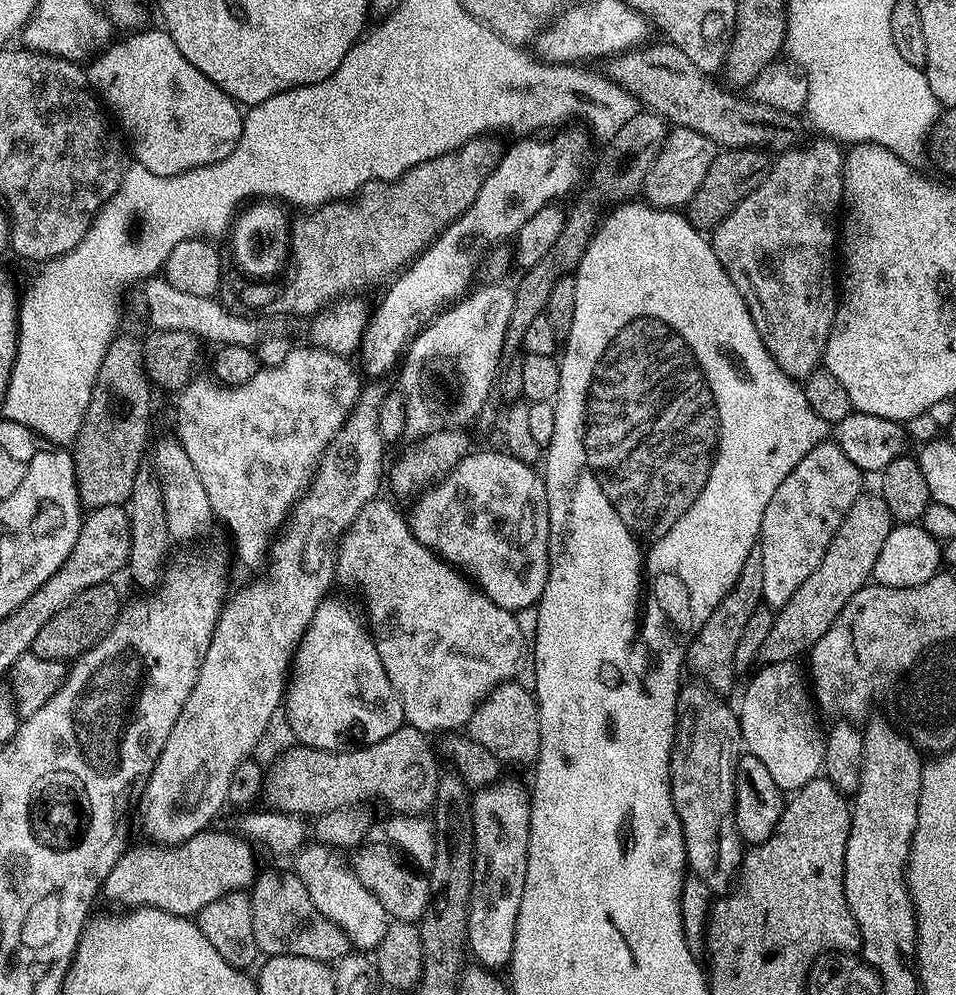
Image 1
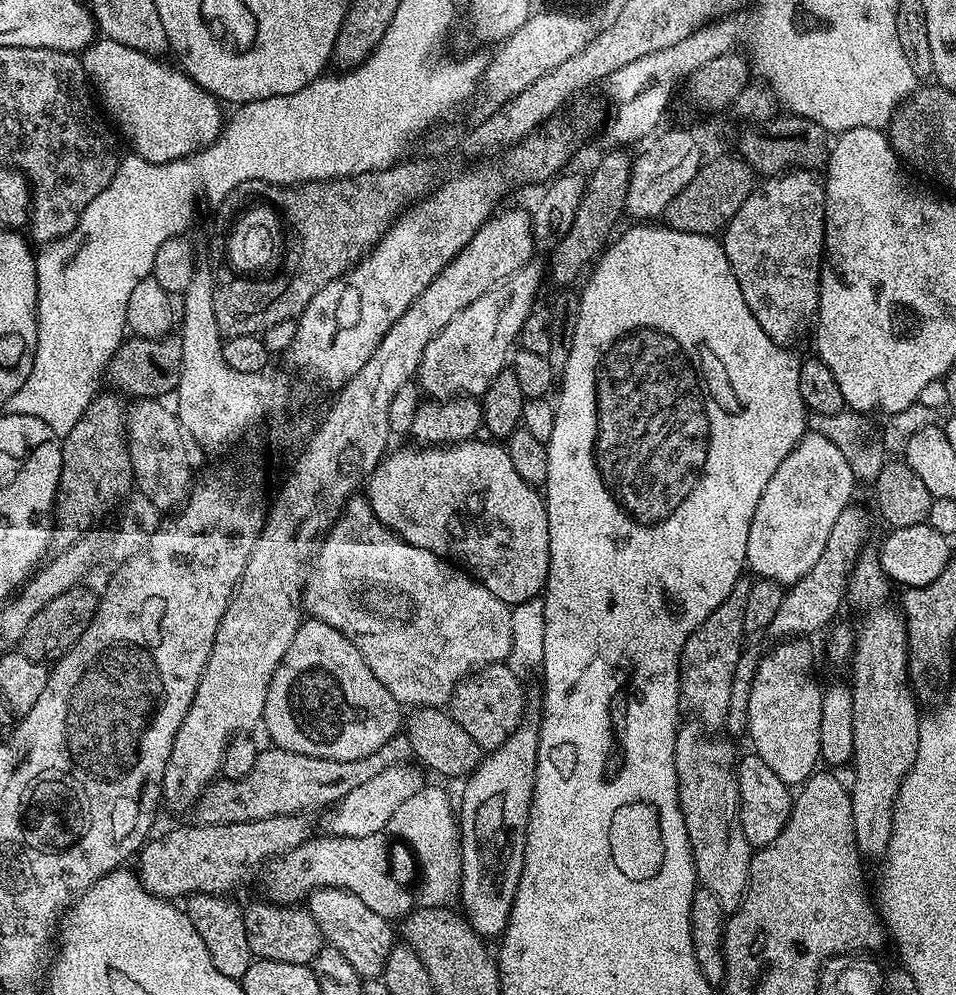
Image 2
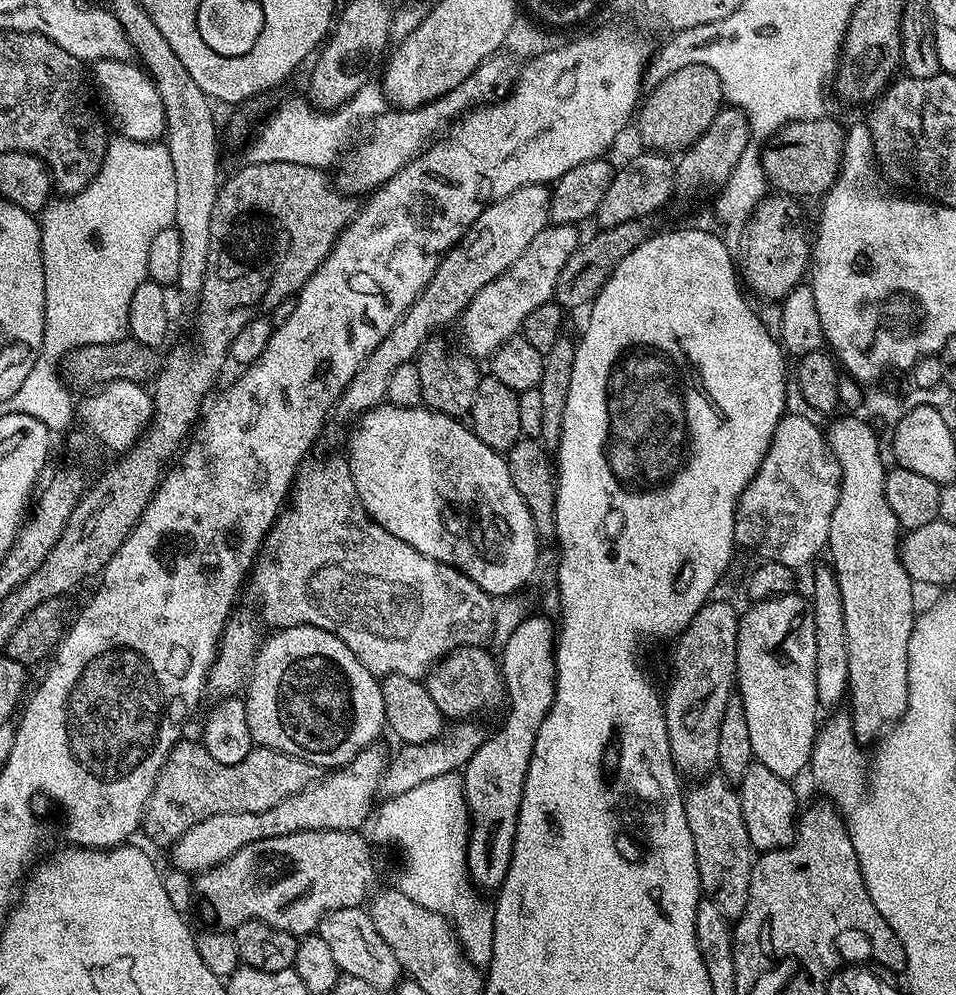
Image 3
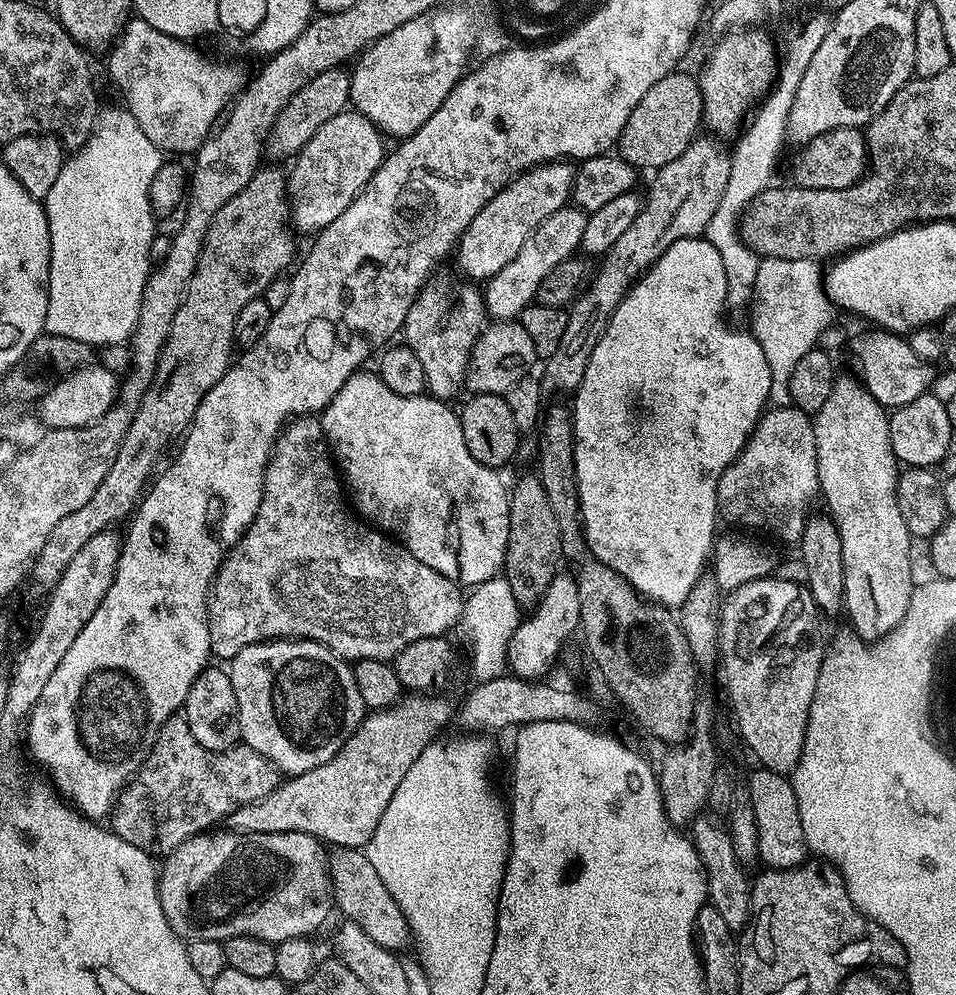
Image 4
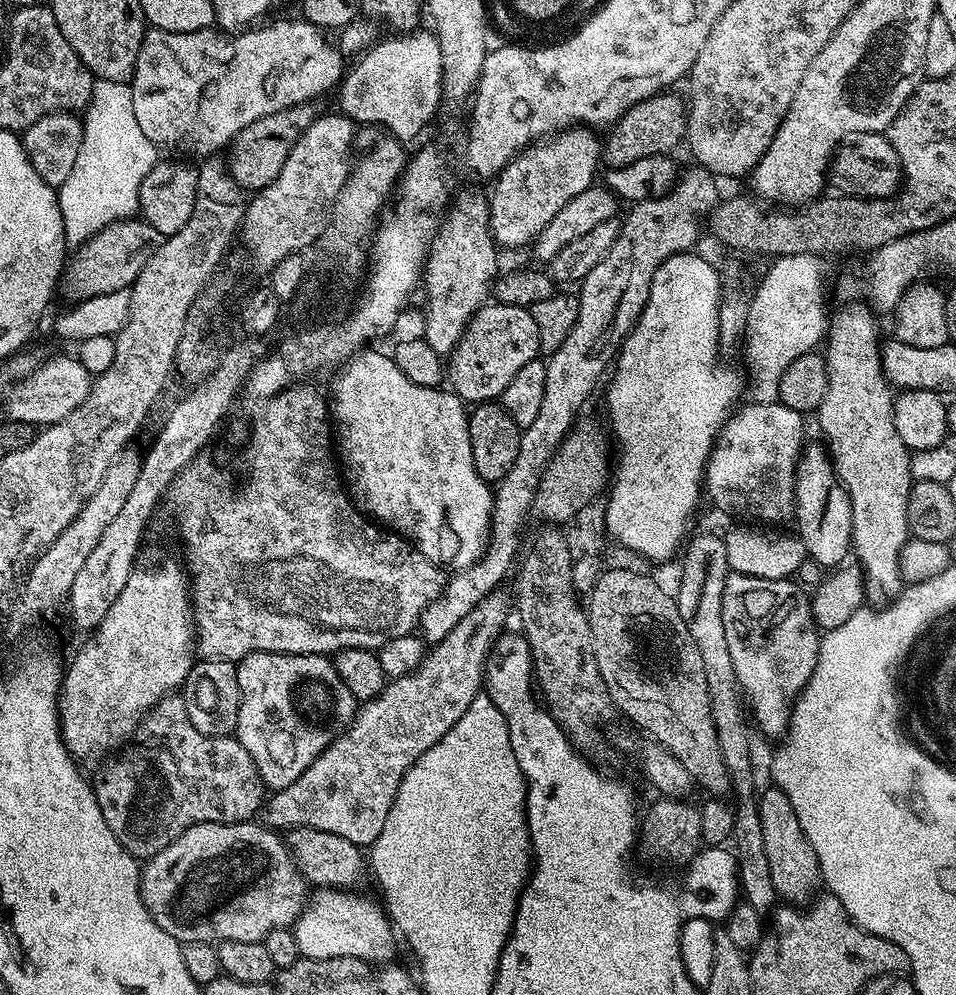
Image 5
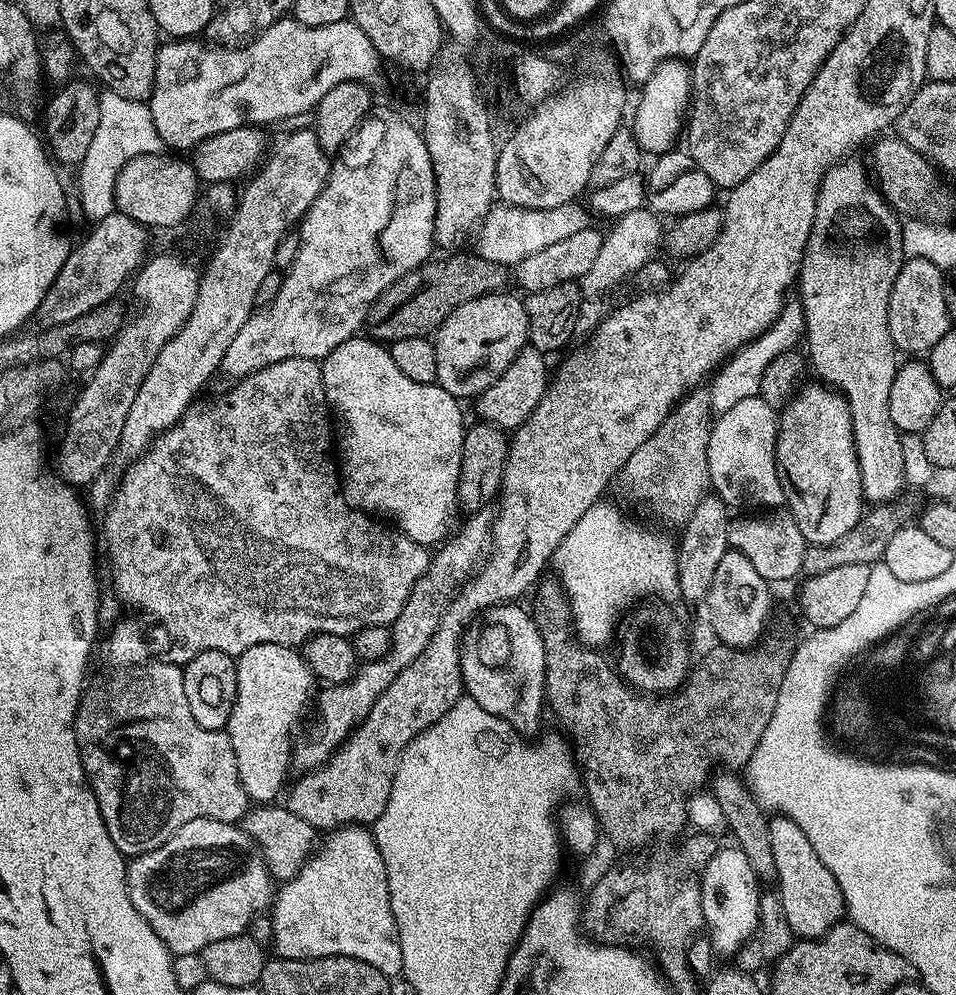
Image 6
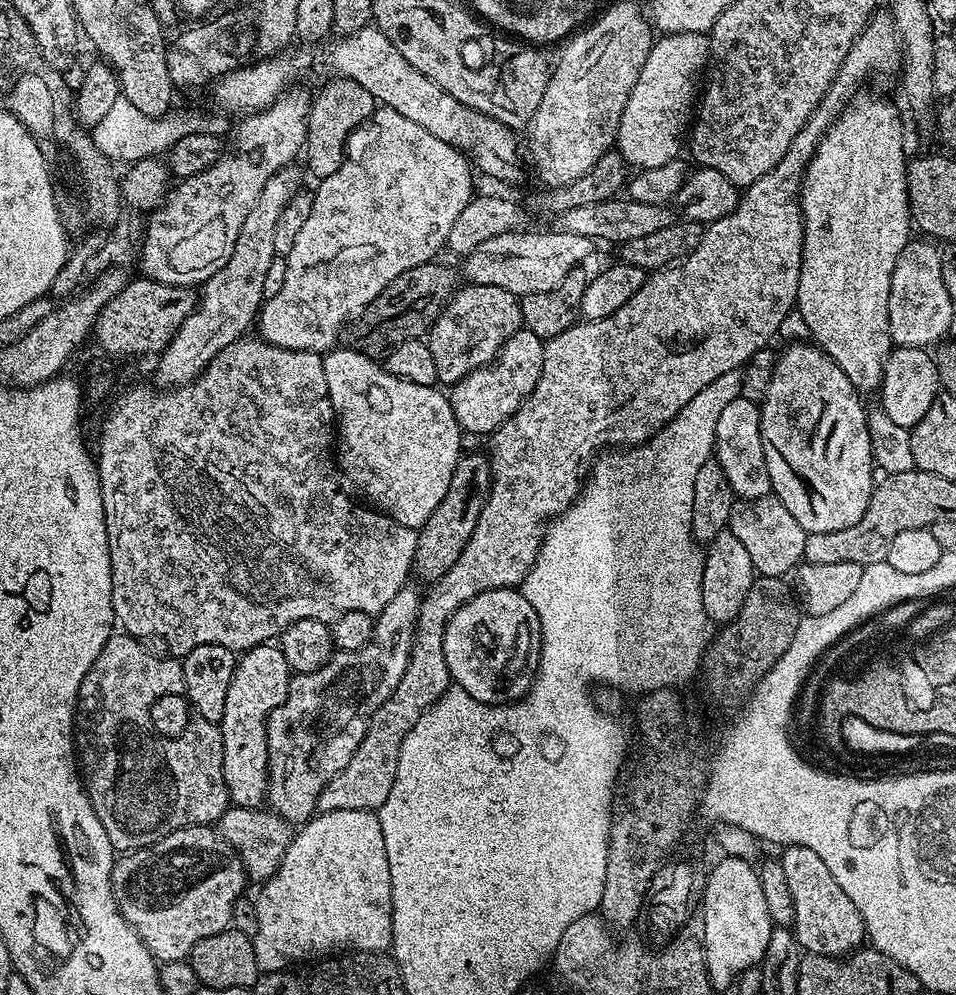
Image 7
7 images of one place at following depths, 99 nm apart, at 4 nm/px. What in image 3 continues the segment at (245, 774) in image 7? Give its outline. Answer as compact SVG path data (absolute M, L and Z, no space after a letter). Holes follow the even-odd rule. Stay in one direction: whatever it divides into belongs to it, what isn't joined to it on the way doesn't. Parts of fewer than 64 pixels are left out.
M290 626L289 628L273 631L271 634L273 636L269 640L267 637L261 643L260 649L256 652L256 657L252 659L252 666L246 681L246 691L242 696L246 706L246 722L250 726L253 745L261 748L273 748L282 754L302 758L306 762L316 764L322 770L342 768L344 765L349 764L362 749L373 747L379 741L376 739L379 738L380 731L385 731L386 728L382 690L380 689L380 680L375 674L370 670L366 670L366 666L362 666L362 662L358 662L358 658L354 658L354 650L350 650L350 646L346 646L346 642L342 642L342 638L314 626Z

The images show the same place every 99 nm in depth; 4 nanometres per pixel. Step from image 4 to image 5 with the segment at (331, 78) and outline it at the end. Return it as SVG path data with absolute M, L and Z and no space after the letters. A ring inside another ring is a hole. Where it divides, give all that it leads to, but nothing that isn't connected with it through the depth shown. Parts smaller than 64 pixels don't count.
M312 102L290 106L286 110L278 110L278 114L270 114L266 118L250 122L246 130L242 130L233 138L226 152L226 167L232 181L248 194L258 193L266 186L270 186L270 182L278 178L286 158L290 158L294 142L298 142L298 138L302 138L302 134L306 134L309 126L316 121L316 107L317 105Z

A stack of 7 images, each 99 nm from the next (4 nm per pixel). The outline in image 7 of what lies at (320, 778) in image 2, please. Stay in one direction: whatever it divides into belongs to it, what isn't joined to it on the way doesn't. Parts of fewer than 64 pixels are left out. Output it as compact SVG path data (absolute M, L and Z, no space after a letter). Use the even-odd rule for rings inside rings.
M127 634L112 635L106 642L106 646L102 646L98 658L94 658L86 678L82 678L82 686L76 696L74 743L76 745L78 767L82 773L82 787L88 793L90 802L94 806L94 814L98 814L98 822L102 822L102 827L106 829L106 838L110 838L113 849L120 854L150 846L161 840L163 836L168 836L174 830L182 830L195 824L215 825L223 812L230 806L228 791L222 774L222 742L224 739L219 727L206 722L206 718L202 718L202 714L192 711L192 703L188 701L186 696L183 663L179 659L169 658L164 654L155 656L154 653L147 652L144 648L147 647L135 636Z

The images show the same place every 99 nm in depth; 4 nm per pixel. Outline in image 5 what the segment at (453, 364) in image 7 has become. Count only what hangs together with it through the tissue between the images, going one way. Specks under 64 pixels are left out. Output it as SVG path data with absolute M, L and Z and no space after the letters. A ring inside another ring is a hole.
M485 303L470 318L462 338L456 344L456 349L446 360L446 384L461 400L469 405L483 404L484 401L495 401L503 397L506 386L514 382L518 370L526 366L526 362L537 359L541 355L538 325L534 323L528 308L519 308L516 304Z

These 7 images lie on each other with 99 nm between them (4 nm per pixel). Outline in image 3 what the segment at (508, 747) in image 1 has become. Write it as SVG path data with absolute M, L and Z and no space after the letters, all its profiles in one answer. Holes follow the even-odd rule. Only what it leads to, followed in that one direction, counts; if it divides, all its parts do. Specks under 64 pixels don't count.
M482 646L456 648L448 656L442 657L426 677L426 687L434 706L442 710L445 718L452 722L464 722L476 718L483 708L499 702L505 695L501 665L497 657L491 656Z

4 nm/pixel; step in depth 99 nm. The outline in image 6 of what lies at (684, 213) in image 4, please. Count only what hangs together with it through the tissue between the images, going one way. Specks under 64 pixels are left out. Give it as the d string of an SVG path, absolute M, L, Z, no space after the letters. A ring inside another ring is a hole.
M645 206L638 210L630 210L630 214L615 217L612 229L607 229L602 250L598 250L598 258L594 258L594 263L590 265L590 270L580 281L580 291L583 296L583 303L580 306L580 319L578 321L579 331L585 334L591 333L593 329L600 324L602 317L605 315L604 304L596 300L599 296L604 296L607 292L615 290L619 284L624 284L627 280L631 281L636 273L642 270L651 260L657 259L661 251L662 241L666 235L665 225L661 217L653 212L651 208ZM492 506L473 511L467 517L469 520L461 526L460 533L456 537L453 535L445 539L431 553L428 569L422 578L418 578L402 614L390 626L392 645L387 656L361 663L351 680L325 687L325 692L319 693L314 704L314 708L317 708L316 725L308 736L308 744L297 743L292 750L292 768L298 770L297 773L305 774L325 764L370 714L374 702L378 702L390 682L394 682L394 678L398 678L398 674L402 674L402 670L406 670L406 666L410 666L410 662L417 660L422 650L426 650L430 638L434 638L434 630L438 630L440 619L448 609L449 602L472 579L478 565L485 559L492 542L492 523L496 520L496 513L497 509Z

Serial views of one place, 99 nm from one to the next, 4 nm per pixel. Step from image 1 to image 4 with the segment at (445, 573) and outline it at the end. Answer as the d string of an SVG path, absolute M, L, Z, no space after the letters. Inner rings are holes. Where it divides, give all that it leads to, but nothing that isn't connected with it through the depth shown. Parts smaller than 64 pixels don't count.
M312 416L299 417L285 427L276 442L276 451L269 463L268 474L264 483L264 501L260 507L256 521L248 527L240 543L236 545L224 559L219 575L216 576L214 591L208 605L208 625L212 627L212 651L218 657L231 658L240 650L246 650L251 644L262 644L265 640L313 640L325 644L330 650L337 652L349 662L357 660L391 661L400 652L406 650L414 642L431 636L442 636L451 633L451 628L461 623L464 613L465 597L461 594L461 585L455 580L438 574L438 570L430 570L426 562L418 562L414 554L403 544L397 542L391 535L377 530L371 523L365 522L354 511L349 497L346 495L345 485L342 483L341 473L334 463L334 457L324 438L324 427L319 419Z

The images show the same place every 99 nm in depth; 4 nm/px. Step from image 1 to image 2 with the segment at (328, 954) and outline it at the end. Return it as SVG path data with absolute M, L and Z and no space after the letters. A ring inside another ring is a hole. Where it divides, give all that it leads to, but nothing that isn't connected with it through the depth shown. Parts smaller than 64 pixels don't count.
M263 903L247 905L244 908L246 939L250 942L253 957L270 962L311 965L313 958L325 948L326 941L318 922L314 922L307 907Z

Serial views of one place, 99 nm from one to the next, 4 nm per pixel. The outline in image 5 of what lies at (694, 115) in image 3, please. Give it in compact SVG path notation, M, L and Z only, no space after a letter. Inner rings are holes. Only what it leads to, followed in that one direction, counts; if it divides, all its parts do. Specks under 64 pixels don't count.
M665 90L659 96L651 96L638 102L622 118L611 125L606 139L602 144L602 160L605 165L621 168L630 162L638 162L638 158L651 156L667 156L675 153L675 148L681 147L686 136L688 117L683 99L675 96L675 91Z

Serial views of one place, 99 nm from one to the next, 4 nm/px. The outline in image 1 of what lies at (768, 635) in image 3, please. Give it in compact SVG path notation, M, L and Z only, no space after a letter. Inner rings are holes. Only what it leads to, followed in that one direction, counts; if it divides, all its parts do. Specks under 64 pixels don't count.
M795 663L763 665L759 669L761 672L749 682L748 689L740 700L740 708L738 704L743 747L754 758L758 758L758 762L765 764L774 782L784 792L795 792L806 782L821 775L826 739L816 721L818 712L805 673L801 669L800 673L792 664Z

